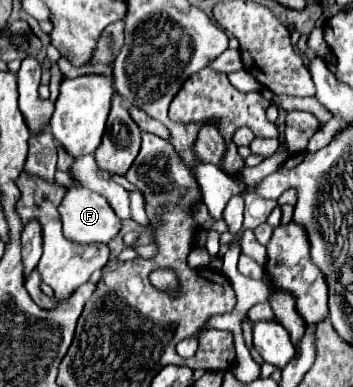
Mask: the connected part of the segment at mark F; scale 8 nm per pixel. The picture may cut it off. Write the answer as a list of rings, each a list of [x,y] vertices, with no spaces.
[[[68,187],[62,203],[58,205],[58,213],[62,217],[66,239],[74,243],[108,243],[120,229],[120,219],[114,215],[108,201],[86,187]]]

